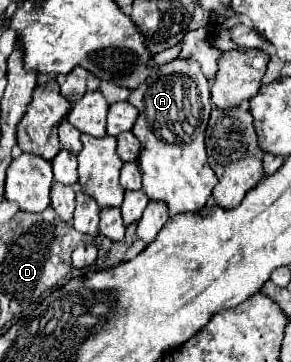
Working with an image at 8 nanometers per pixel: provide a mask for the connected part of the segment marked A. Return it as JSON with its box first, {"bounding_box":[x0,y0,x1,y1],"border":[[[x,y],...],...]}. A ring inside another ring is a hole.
{"bounding_box":[129,57,217,243],"border":[[[177,57],[167,65],[159,65],[159,73],[149,77],[145,85],[139,85],[137,91],[133,89],[129,103],[139,111],[139,119],[131,131],[141,143],[137,163],[143,177],[143,191],[149,199],[155,199],[145,207],[137,227],[137,237],[151,243],[161,227],[169,221],[169,215],[175,217],[187,211],[201,211],[217,185],[217,177],[207,163],[203,143],[211,111],[209,81],[201,73],[197,61]],[[163,201],[167,203],[169,213]]]}

